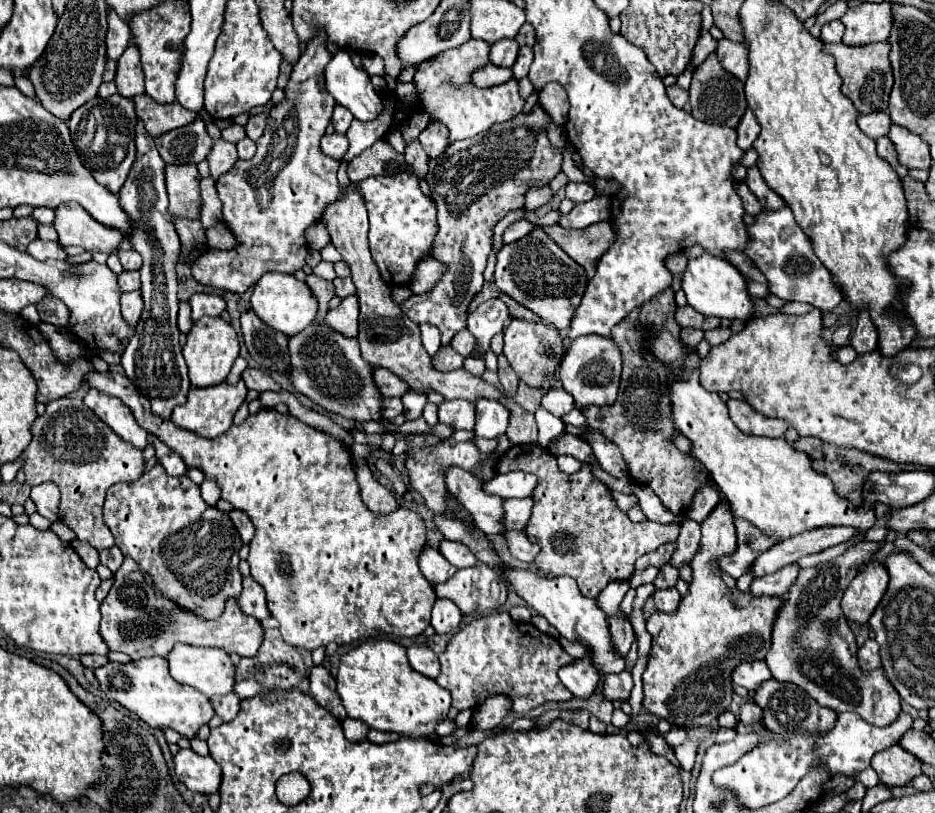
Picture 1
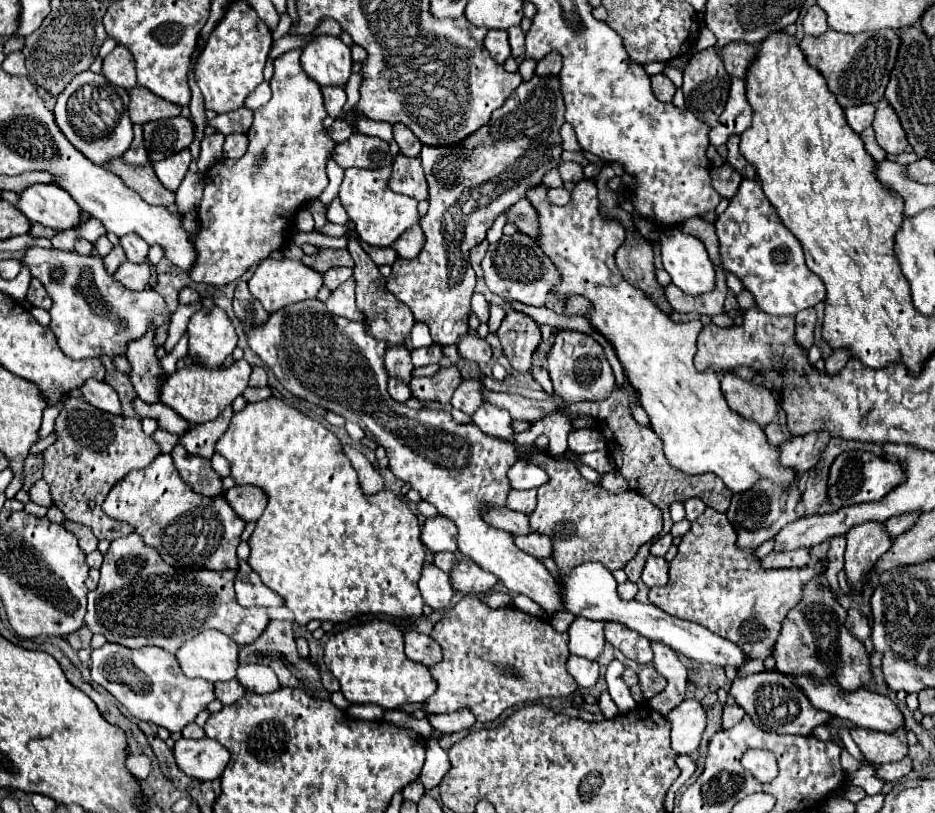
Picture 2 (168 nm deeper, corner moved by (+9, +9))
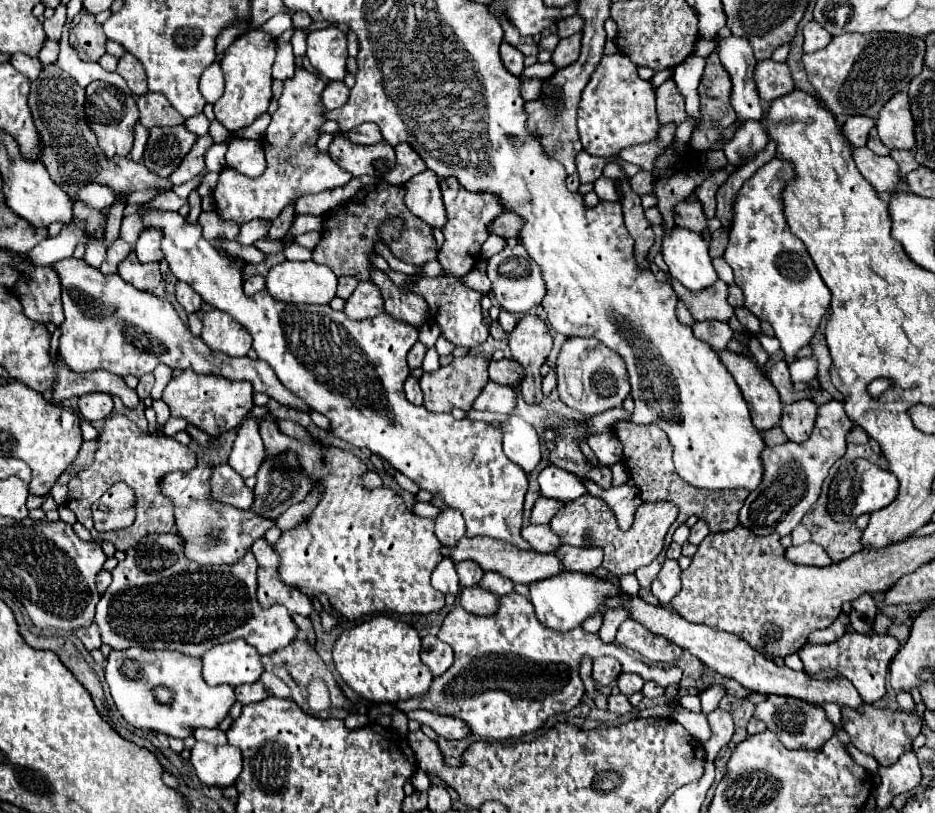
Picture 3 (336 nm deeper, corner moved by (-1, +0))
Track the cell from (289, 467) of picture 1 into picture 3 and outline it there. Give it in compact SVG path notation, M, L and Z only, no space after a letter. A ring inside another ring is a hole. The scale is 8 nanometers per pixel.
M271 414L261 418L259 434L263 438L267 458L275 458L277 454L285 452L295 452L303 474L307 474L313 486L323 486L321 500L309 514L309 518L299 522L295 528L281 532L277 544L273 546L273 550L279 552L279 580L283 580L283 584L299 590L311 600L325 594L331 606L347 620L359 620L389 610L397 614L431 614L443 608L445 596L437 590L431 590L429 584L431 572L443 558L441 544L433 534L433 520L419 518L413 512L409 512L401 496L391 488L365 488L361 479L367 471L365 463L343 448L319 442L315 438L311 442L305 442L287 436L285 432L281 432L279 420Z

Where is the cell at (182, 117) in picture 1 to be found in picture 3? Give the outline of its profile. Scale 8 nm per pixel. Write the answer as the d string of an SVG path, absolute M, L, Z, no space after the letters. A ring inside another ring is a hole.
M147 92L137 98L137 106L139 122L149 130L155 126L179 126L185 122L185 118L169 104L169 100L163 94Z

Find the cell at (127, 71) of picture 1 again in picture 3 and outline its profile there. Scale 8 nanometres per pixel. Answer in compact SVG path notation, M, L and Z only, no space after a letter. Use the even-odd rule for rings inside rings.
M123 54L123 58L119 58L117 64L117 74L121 74L129 86L129 90L135 96L141 96L147 92L147 80L145 80L145 70L141 66L141 62L137 58L133 58L131 54Z

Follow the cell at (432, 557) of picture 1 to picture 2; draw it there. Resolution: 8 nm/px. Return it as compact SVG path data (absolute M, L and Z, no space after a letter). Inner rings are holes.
M437 553L437 555L433 555L433 563L441 569L441 571L445 571L445 573L451 573L451 569L453 569L453 565L455 565L455 561L457 561L457 553Z

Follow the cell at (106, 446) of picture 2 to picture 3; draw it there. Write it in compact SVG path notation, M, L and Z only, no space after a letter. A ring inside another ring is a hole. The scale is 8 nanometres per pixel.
M111 416L105 420L103 430L97 436L97 450L95 450L95 458L93 458L93 466L89 466L87 470L79 472L77 476L73 476L67 484L69 488L69 502L67 504L69 510L77 516L77 520L91 532L93 540L109 540L113 542L113 546L117 550L127 550L135 544L139 544L147 534L167 534L173 532L175 526L175 518L173 518L173 506L169 502L169 498L165 498L159 492L159 480L163 474L173 472L173 470L191 470L197 464L195 452L189 446L179 444L173 438L167 436L157 436L157 434L149 434L149 432L141 432L137 428L135 422L131 422L127 416ZM115 482L125 482L127 486L133 488L135 492L135 522L129 528L121 528L121 530L111 530L111 532L99 532L93 526L93 518L91 518L91 504L101 498L103 492L107 492Z

